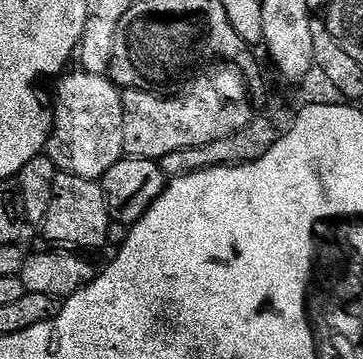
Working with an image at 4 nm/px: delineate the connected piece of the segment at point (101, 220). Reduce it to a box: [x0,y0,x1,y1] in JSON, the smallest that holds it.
[41,172,112,251]

